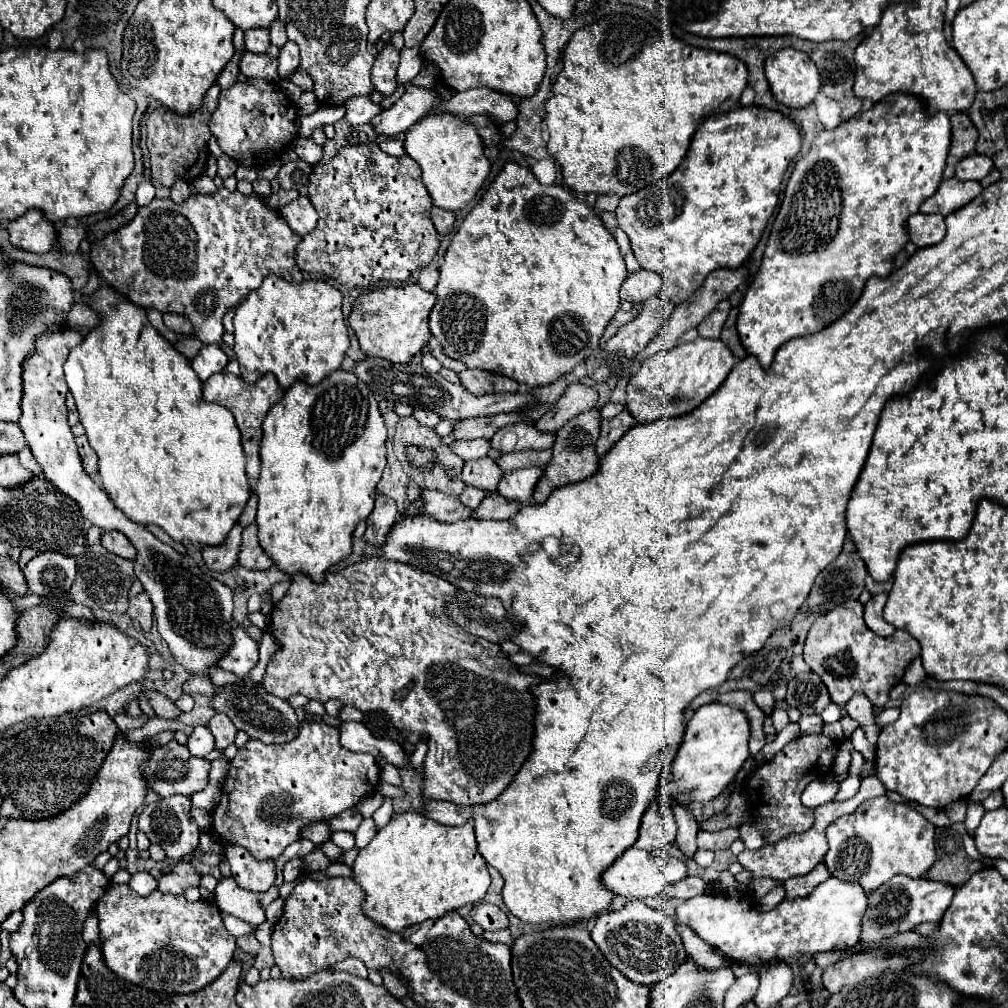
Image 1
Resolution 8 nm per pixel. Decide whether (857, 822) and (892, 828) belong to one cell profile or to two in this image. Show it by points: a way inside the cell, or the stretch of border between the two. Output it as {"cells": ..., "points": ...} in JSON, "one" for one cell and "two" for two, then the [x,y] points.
{"cells":"one","points":[[886,835]]}

